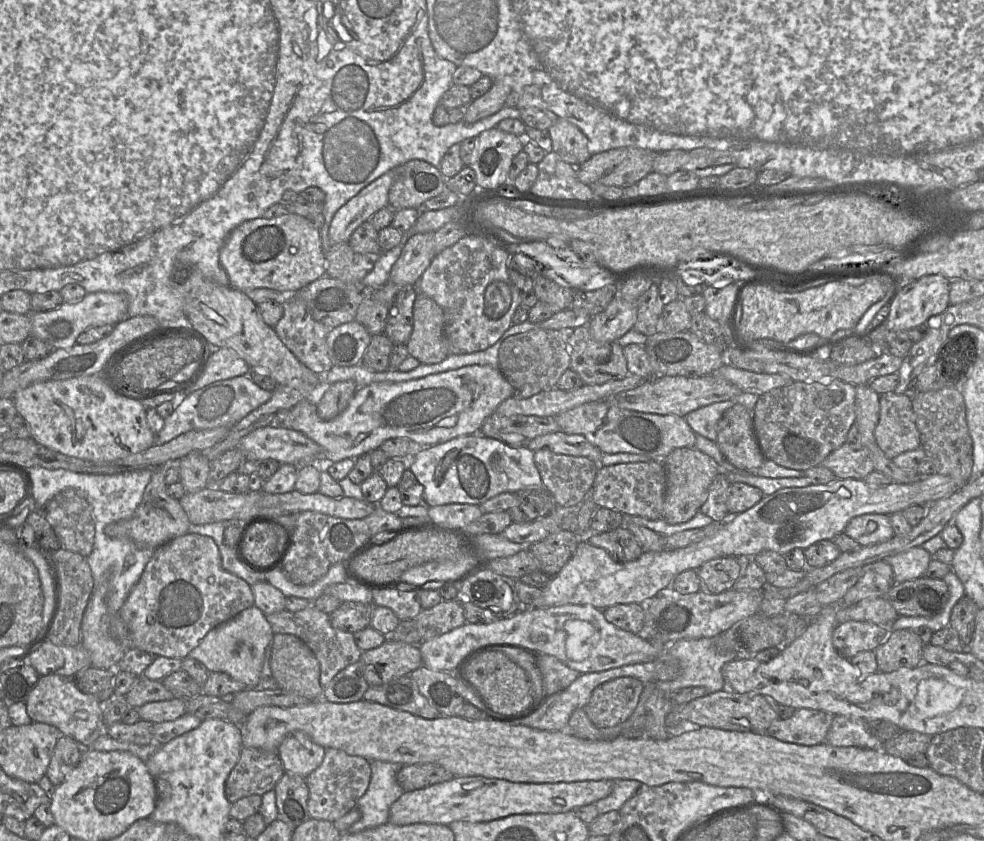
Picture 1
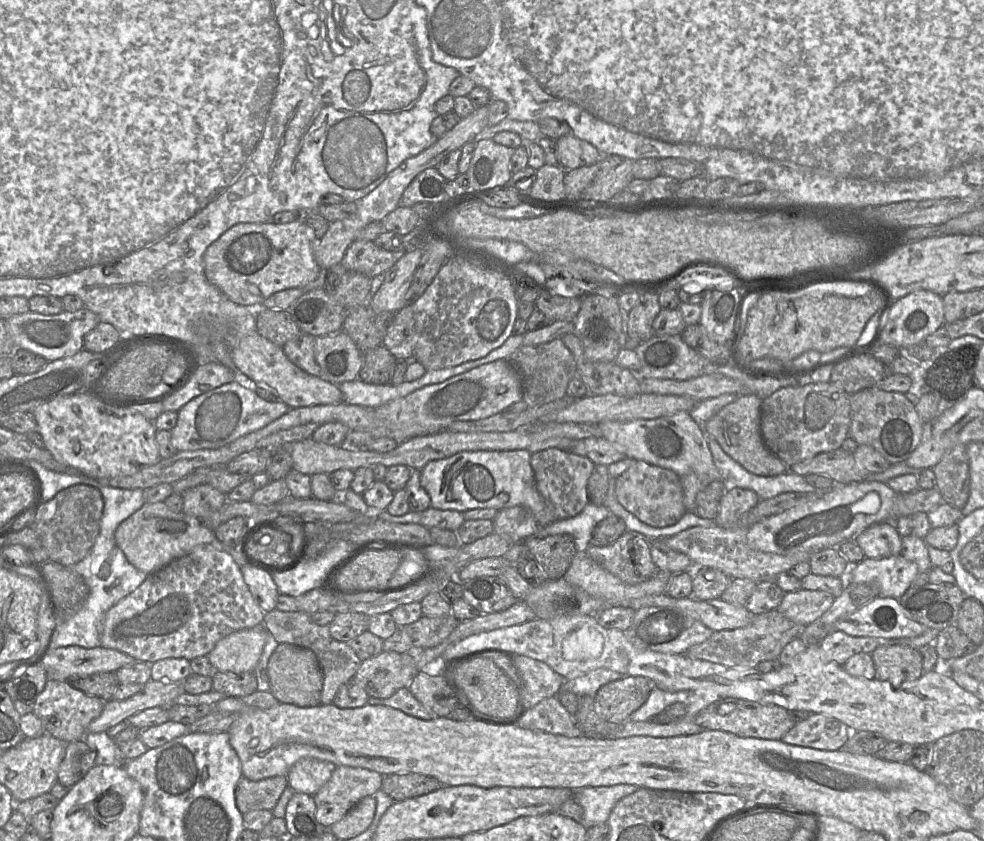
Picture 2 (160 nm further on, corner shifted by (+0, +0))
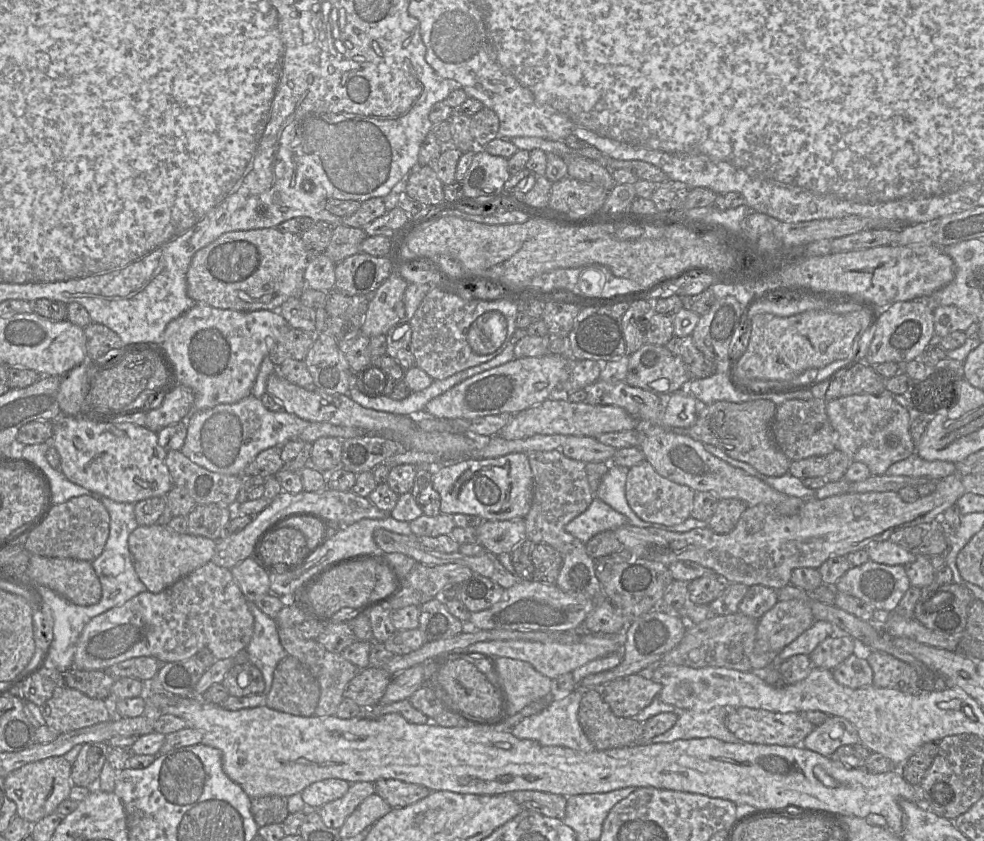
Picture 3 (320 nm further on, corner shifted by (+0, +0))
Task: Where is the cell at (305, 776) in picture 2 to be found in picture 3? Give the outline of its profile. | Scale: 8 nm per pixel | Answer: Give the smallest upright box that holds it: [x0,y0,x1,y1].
[300,778,350,810]

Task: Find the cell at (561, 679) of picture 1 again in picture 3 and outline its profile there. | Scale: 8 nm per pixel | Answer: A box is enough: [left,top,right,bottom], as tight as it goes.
[494,657,554,717]

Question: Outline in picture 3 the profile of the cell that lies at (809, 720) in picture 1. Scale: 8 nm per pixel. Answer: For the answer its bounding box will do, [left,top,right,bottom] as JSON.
[801,716,860,757]

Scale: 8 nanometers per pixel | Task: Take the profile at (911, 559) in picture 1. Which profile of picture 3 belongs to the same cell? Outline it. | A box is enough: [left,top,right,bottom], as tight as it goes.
[834,560,910,612]

